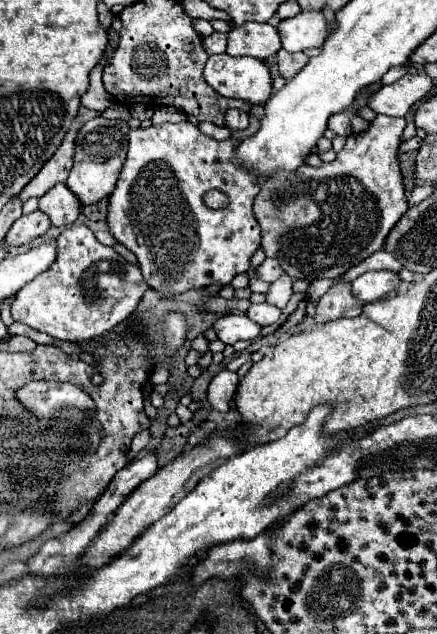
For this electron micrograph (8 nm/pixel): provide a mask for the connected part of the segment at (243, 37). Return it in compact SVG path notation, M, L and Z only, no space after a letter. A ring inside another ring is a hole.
M246 22L230 30L228 48L230 56L252 56L252 58L268 58L280 50L280 36L274 26Z

